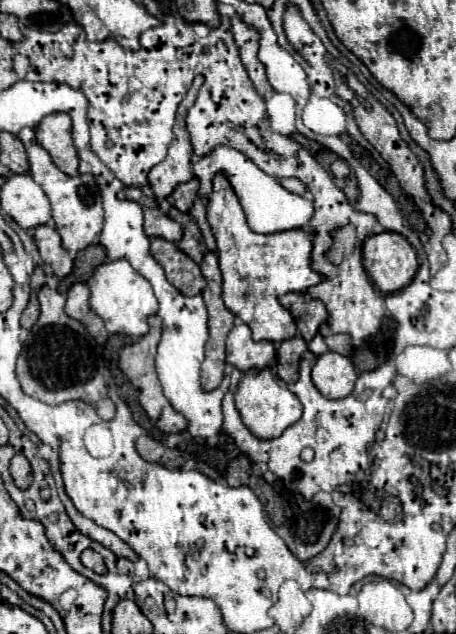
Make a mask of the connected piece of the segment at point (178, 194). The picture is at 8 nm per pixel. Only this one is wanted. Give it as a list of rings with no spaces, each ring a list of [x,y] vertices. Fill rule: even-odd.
[[[192,178],[190,182],[178,184],[172,192],[172,196],[168,196],[168,202],[172,206],[176,206],[180,212],[188,212],[192,208],[192,202],[198,194],[198,178]]]

